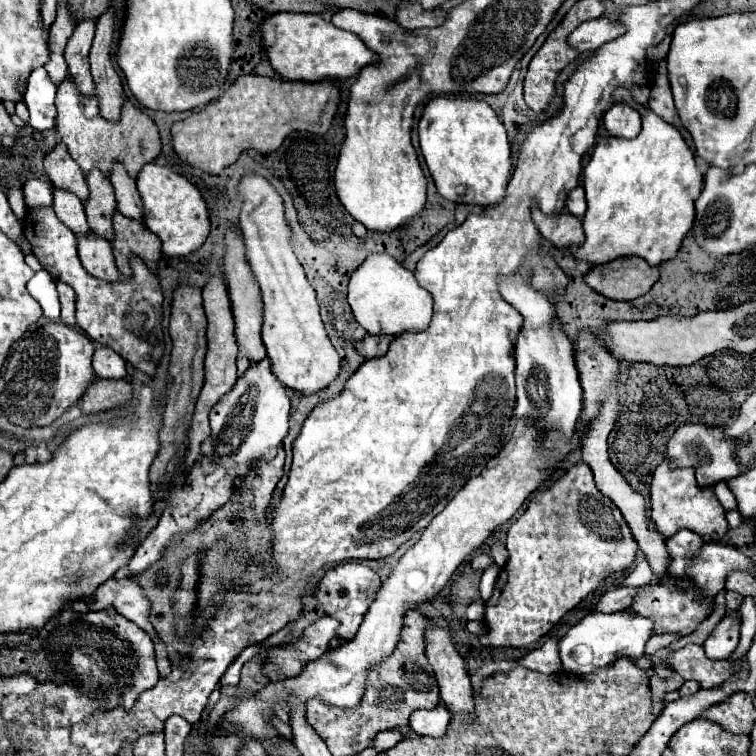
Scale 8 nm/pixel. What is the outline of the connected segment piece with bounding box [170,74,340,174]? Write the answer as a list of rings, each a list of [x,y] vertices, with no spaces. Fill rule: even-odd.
[[[252,74],[238,76],[236,82],[204,110],[172,124],[172,146],[180,160],[190,166],[208,174],[220,174],[248,148],[266,154],[274,152],[290,130],[308,130],[312,134],[328,132],[338,102],[340,90],[330,80],[310,84],[272,80]]]

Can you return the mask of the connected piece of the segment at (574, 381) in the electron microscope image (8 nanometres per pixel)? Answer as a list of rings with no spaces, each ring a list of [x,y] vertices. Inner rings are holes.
[[[524,266],[512,278],[500,280],[500,294],[508,304],[512,304],[522,316],[524,326],[516,340],[516,404],[514,418],[524,416],[536,420],[542,426],[556,428],[564,422],[564,438],[572,438],[576,432],[576,422],[582,412],[582,388],[578,382],[578,372],[574,364],[574,346],[560,332],[558,318],[546,296],[534,290],[524,276]]]

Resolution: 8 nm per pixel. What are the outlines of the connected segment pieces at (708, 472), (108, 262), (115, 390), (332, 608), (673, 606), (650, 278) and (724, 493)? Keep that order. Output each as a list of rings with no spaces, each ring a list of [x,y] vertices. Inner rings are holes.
[[[684,424],[670,438],[666,454],[672,460],[676,460],[676,462],[672,462],[674,466],[694,468],[696,480],[700,486],[714,486],[718,480],[730,480],[742,472],[742,468],[736,464],[736,460],[732,460],[732,448],[734,448],[732,442],[724,438],[722,430],[706,428],[700,424]]]
[[[90,232],[90,234],[80,234],[76,240],[78,240],[78,254],[82,266],[92,276],[108,282],[116,282],[120,278],[120,272],[112,256],[112,244],[106,238]]]
[[[94,378],[88,388],[84,390],[84,396],[80,398],[78,406],[84,414],[102,412],[114,406],[120,406],[132,398],[132,386],[128,380],[106,380],[106,378]]]
[[[360,562],[340,564],[340,566],[328,570],[326,576],[320,580],[316,600],[326,610],[328,616],[332,616],[340,622],[340,628],[338,628],[340,638],[348,640],[348,638],[356,636],[356,632],[358,632],[358,628],[364,620],[366,610],[372,604],[372,600],[374,600],[378,588],[380,588],[380,582],[382,582],[380,576],[376,572],[372,572],[368,566],[360,564]]]
[[[660,582],[640,592],[630,608],[656,622],[654,634],[678,632],[686,636],[708,618],[706,606],[696,600],[694,592],[670,592],[670,588]]]
[[[640,256],[616,258],[606,264],[596,264],[584,276],[590,288],[612,300],[634,300],[646,294],[658,278],[658,266],[650,266]]]
[[[721,481],[717,483],[713,490],[715,496],[718,498],[719,502],[722,504],[723,508],[726,511],[737,509],[737,502],[735,496],[728,488],[726,482]]]

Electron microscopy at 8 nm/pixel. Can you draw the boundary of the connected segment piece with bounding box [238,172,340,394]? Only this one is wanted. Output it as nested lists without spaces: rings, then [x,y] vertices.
[[[248,172],[238,182],[242,198],[240,230],[246,246],[246,258],[260,286],[264,302],[262,342],[272,362],[274,376],[300,394],[314,394],[326,388],[340,370],[340,356],[334,350],[316,302],[316,292],[306,280],[304,268],[292,248],[292,232],[284,218],[284,204],[276,188],[260,174]]]

